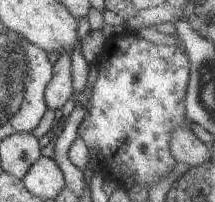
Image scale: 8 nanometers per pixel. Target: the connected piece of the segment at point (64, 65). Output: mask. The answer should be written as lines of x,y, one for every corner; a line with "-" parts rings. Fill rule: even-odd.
63,53
53,65
53,76
47,84
44,99
47,108
61,108
75,92
72,83
72,58
69,53

